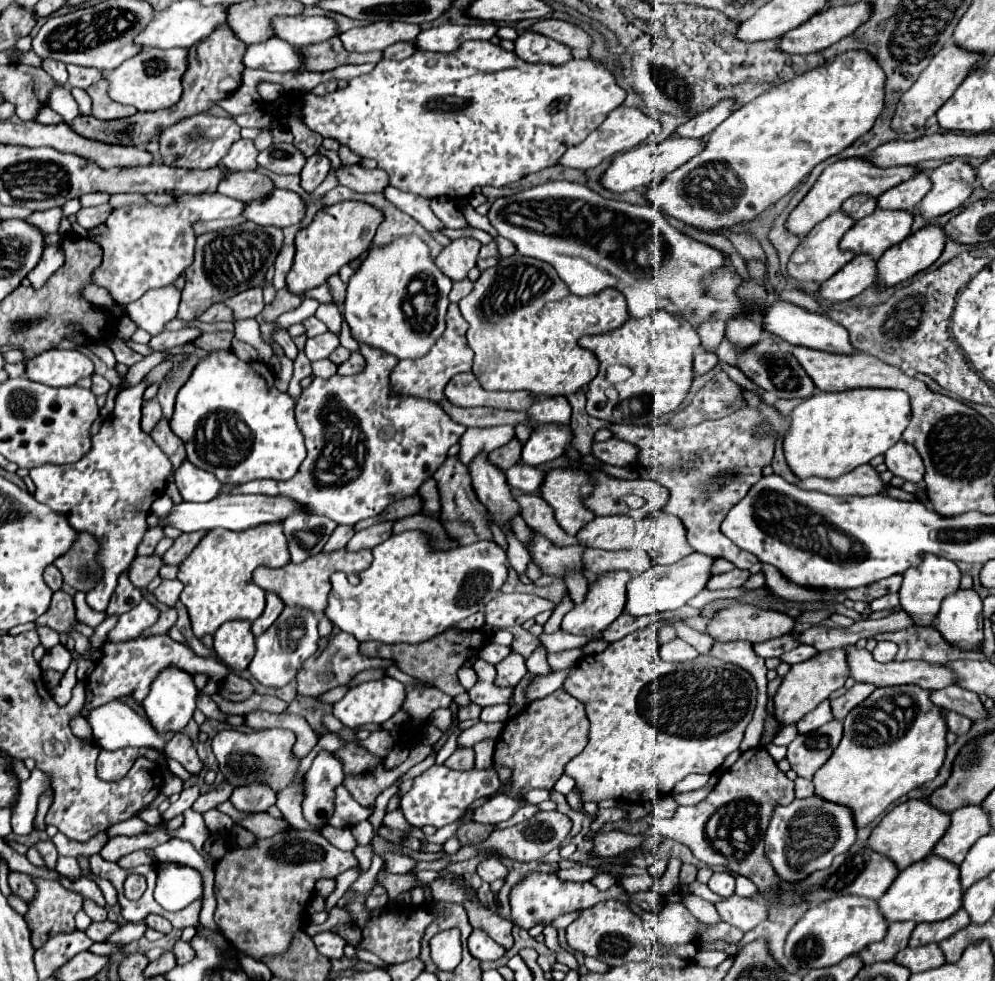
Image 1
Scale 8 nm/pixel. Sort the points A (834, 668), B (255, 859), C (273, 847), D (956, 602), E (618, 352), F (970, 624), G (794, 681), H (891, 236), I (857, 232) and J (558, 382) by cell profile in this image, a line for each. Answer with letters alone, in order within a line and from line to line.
A G
B C
D F
E
H I
J

